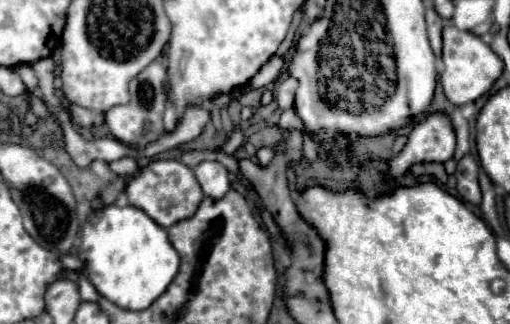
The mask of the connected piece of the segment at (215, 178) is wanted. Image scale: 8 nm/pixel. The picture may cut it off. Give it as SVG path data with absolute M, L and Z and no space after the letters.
M203 161L193 171L195 171L205 195L209 195L209 197L221 199L231 187L229 171L217 161Z

